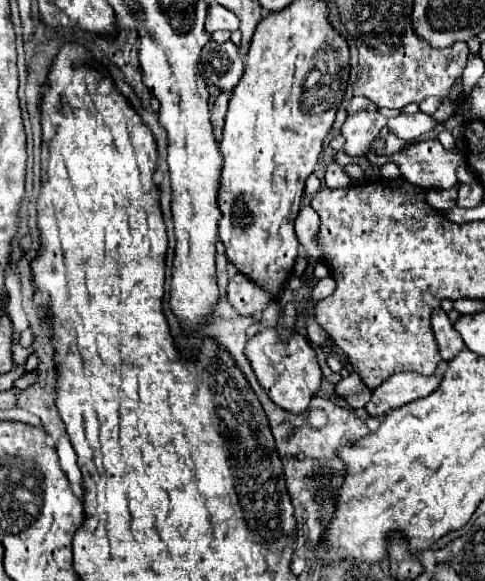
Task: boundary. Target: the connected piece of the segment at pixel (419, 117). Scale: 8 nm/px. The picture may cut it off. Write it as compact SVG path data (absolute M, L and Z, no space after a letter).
M415 112L411 116L399 114L399 116L387 120L389 132L395 134L397 138L405 140L405 142L417 140L419 136L431 132L435 126L437 126L437 120L433 116L429 116L429 114L423 114L423 112Z

